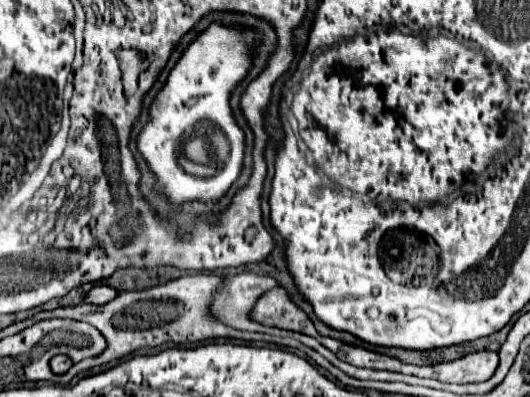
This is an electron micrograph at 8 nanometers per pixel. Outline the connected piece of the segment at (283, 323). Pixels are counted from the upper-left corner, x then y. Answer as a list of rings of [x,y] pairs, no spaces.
[[[272,288],[264,292],[264,296],[260,296],[250,310],[250,318],[264,326],[276,326],[316,338],[316,330],[310,318],[288,300],[286,290],[282,288]]]

